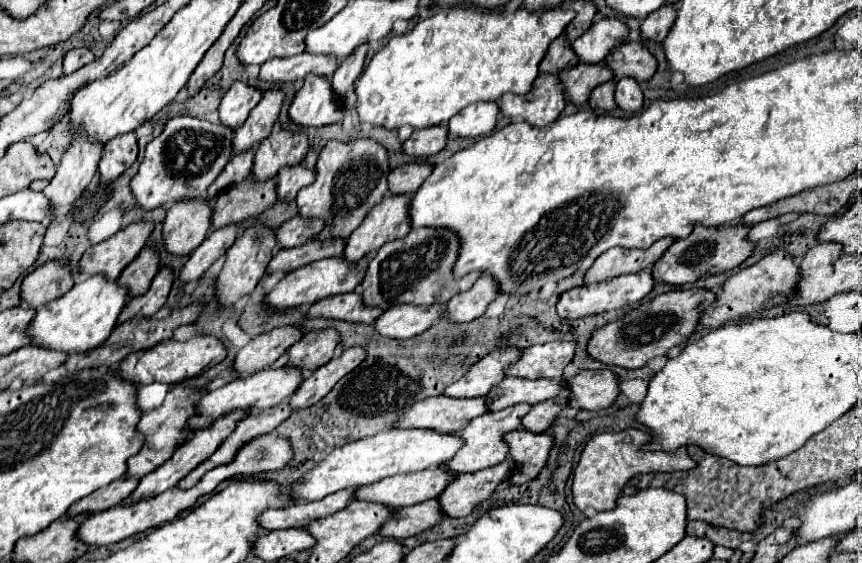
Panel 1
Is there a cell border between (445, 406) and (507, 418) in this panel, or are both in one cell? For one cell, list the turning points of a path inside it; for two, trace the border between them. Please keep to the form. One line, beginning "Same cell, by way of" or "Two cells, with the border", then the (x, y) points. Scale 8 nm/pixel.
Two cells, with the border (452, 433), (463, 429), (472, 419), (489, 412)

